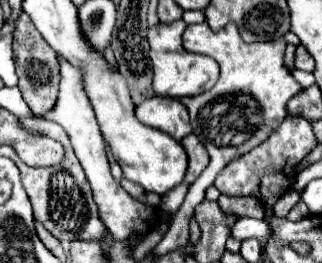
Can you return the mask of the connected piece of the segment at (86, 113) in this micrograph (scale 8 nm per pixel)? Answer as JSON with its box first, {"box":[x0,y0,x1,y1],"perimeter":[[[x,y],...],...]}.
{"box":[44,60,156,240],"perimeter":[[[60,60],[60,74],[62,74],[62,80],[60,80],[58,102],[44,118],[60,124],[66,130],[66,134],[72,142],[72,148],[74,148],[74,152],[76,152],[76,156],[78,156],[78,160],[80,160],[80,164],[86,172],[88,182],[90,182],[100,220],[104,222],[104,226],[108,228],[108,232],[112,234],[114,240],[126,240],[128,236],[132,236],[136,232],[142,232],[142,234],[150,232],[150,228],[156,222],[154,208],[144,206],[142,202],[132,198],[110,174],[110,164],[108,164],[108,158],[106,158],[106,144],[104,144],[102,134],[98,130],[96,116],[92,112],[90,100],[82,90],[82,72],[78,68],[74,68],[72,64],[68,64],[66,60]]]}

